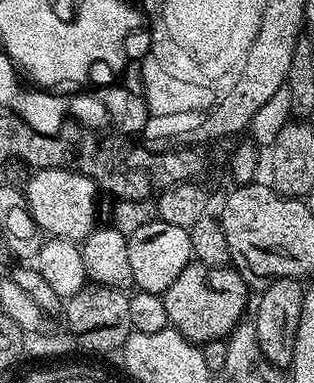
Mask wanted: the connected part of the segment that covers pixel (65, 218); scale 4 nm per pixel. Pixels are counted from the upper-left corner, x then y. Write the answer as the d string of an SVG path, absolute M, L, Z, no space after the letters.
M37 169L26 185L28 207L34 220L45 235L54 238L69 238L72 242L80 242L89 232L96 229L96 190L98 182L88 174L67 169Z

